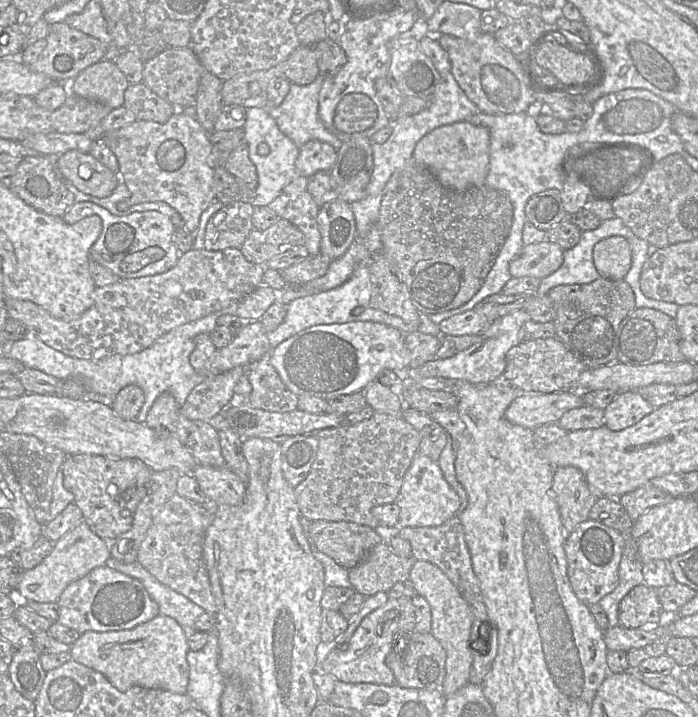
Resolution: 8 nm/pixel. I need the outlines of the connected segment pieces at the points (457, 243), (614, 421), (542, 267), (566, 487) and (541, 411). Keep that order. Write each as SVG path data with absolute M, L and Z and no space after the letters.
M411 158L403 167L396 170L387 182L384 195L382 197L376 226L381 235L381 253L384 254L400 272L403 282L407 286L410 298L416 309L420 313L430 315L458 308L471 300L472 297L480 290L510 234L513 218L513 205L506 192L490 188L486 184L470 187L465 190L451 190L445 188L439 183L433 173L425 165L420 164L414 158Z
M637 391L619 393L604 410L604 425L620 431L638 423L654 409Z
M550 240L525 245L509 266L513 278L544 277L555 272L564 261L564 249Z
M573 466L554 468L552 489L559 508L564 532L568 535L580 523L590 519L589 512L598 498L591 492L583 473Z
M573 390L522 392L506 410L505 418L512 424L534 431L539 426L558 423L566 412L583 406L583 395Z

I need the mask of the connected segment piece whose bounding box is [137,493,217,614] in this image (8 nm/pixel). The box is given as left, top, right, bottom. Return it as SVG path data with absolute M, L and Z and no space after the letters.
M174 494L156 511L137 561L160 583L182 594L210 614L217 613L209 574L203 557L206 530L213 521L213 505L203 506Z

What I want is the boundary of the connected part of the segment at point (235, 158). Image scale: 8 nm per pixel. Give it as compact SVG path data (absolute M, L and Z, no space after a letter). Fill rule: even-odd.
M246 142L241 143L231 152L224 168L236 177L241 200L248 202L257 190L258 175L255 165L249 158L249 148Z

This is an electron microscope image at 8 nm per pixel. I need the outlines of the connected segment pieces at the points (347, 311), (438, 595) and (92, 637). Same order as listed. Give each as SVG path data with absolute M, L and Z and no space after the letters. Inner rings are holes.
M360 263L352 276L342 285L327 291L303 296L290 302L284 321L273 331L267 333L269 343L272 348L291 336L315 325L346 323L351 321L372 321L383 323L401 330L407 334L417 330L414 326L403 321L400 317L388 314L377 308L373 308L370 303L371 290L369 279L368 263Z
M418 560L412 566L409 578L413 582L416 594L424 597L431 608L431 633L446 651L446 675L441 686L445 697L449 697L469 683L472 654L469 650L469 638L473 626L472 611L457 587L436 565Z
M158 615L129 630L87 631L71 645L71 660L103 674L119 691L133 686L185 694L189 682L188 637L178 622Z

